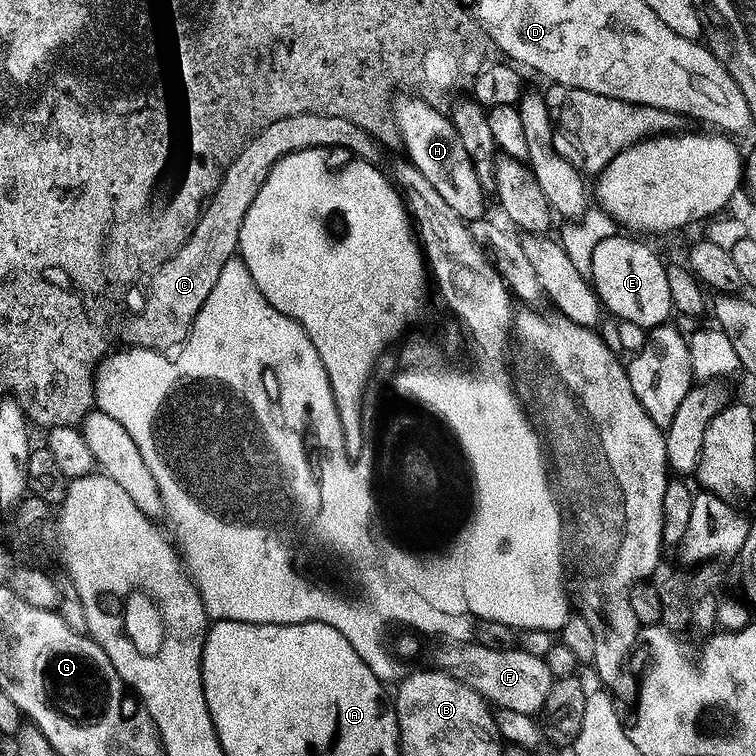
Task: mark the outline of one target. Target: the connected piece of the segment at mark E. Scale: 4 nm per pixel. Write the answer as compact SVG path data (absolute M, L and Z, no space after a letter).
M617 234L598 242L593 252L590 283L601 305L607 311L609 308L617 321L625 320L643 330L651 330L673 315L665 261L660 261L640 240Z

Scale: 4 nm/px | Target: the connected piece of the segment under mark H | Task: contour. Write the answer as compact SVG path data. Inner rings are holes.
M400 94L393 99L392 120L404 139L407 159L422 170L422 178L432 183L434 190L438 190L439 196L450 205L454 214L466 222L483 220L486 216L486 193L474 174L474 162L470 162L470 154L466 154L466 146L462 146L462 138L451 119L436 108L439 107L415 94Z

